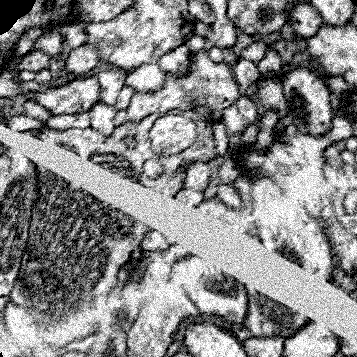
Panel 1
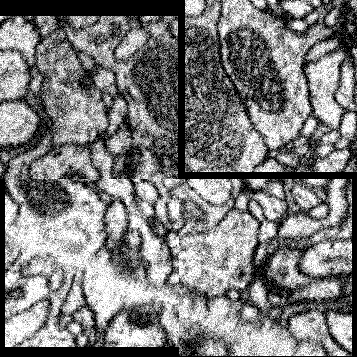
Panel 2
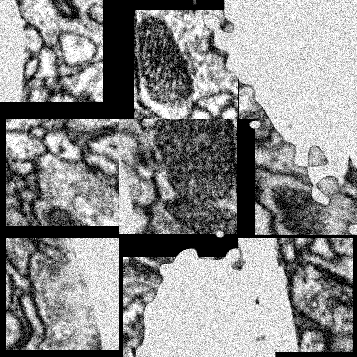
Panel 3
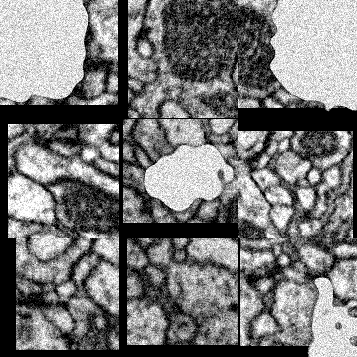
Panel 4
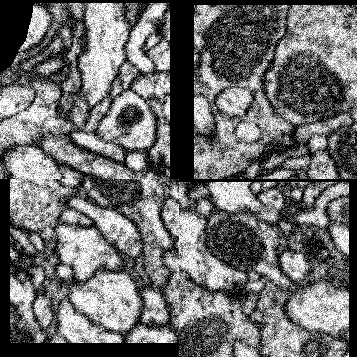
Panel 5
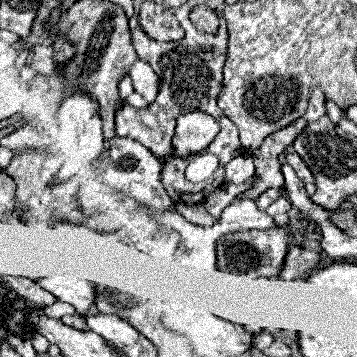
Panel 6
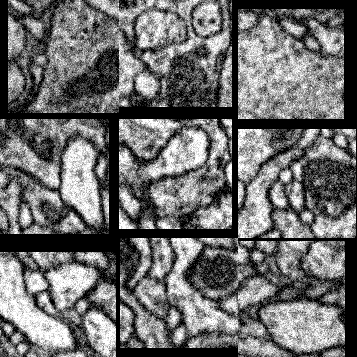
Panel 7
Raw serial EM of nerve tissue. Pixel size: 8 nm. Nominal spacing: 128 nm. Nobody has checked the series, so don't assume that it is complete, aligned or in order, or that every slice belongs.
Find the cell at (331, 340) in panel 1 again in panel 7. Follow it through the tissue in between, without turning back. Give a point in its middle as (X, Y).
(70, 283)

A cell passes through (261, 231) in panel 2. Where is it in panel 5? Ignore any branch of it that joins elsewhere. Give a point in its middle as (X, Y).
(230, 195)

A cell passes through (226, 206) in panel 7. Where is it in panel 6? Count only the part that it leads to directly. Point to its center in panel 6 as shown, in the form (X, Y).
(270, 176)

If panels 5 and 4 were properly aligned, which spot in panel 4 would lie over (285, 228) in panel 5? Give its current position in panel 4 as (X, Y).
(287, 226)

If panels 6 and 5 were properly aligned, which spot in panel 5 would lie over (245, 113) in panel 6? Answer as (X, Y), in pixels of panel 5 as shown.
(283, 99)

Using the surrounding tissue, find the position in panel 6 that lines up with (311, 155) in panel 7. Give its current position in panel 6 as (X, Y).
(308, 126)

